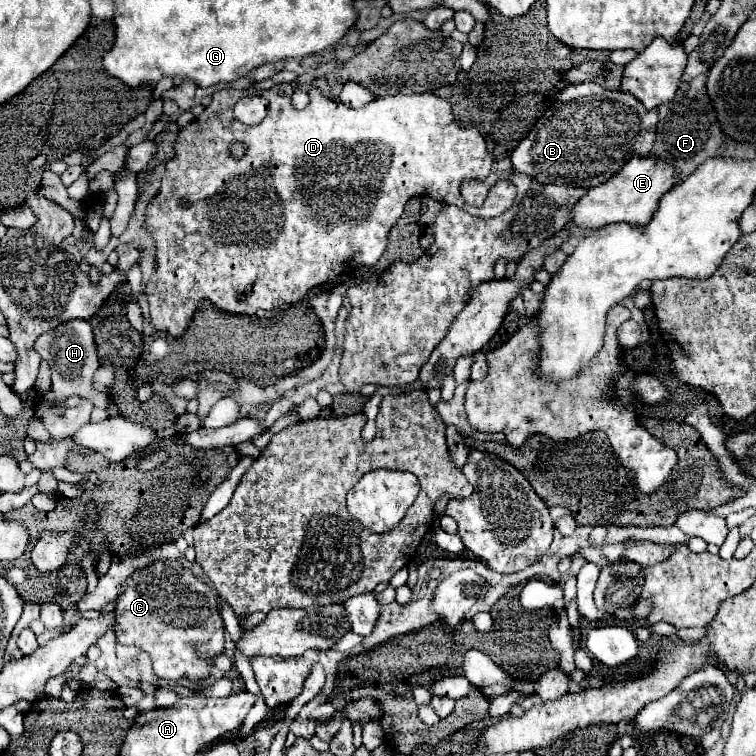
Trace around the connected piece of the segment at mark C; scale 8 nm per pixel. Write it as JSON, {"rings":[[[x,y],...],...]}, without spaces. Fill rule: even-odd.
{"rings":[[[176,559],[154,561],[134,571],[124,583],[116,599],[116,639],[122,645],[134,645],[152,659],[154,673],[160,679],[178,681],[188,677],[198,683],[208,679],[212,659],[224,653],[224,621],[218,611],[216,593],[198,579],[190,567],[182,567]]]}

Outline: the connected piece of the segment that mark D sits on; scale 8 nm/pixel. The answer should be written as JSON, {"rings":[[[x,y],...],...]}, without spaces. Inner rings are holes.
{"rings":[[[278,83],[266,91],[254,91],[254,89],[220,89],[212,95],[212,103],[202,111],[200,117],[196,117],[190,125],[186,125],[184,129],[178,131],[178,139],[176,139],[176,155],[172,161],[166,163],[166,175],[162,179],[162,187],[160,193],[154,197],[152,205],[148,207],[146,213],[146,227],[148,231],[154,235],[156,241],[156,255],[158,255],[158,277],[150,279],[144,285],[144,291],[148,295],[148,303],[150,303],[150,319],[154,323],[154,327],[158,331],[168,331],[170,335],[180,337],[188,323],[194,317],[196,305],[200,301],[210,301],[212,305],[216,305],[222,311],[228,313],[238,313],[238,315],[252,315],[258,309],[274,309],[280,305],[288,305],[288,303],[298,303],[300,299],[306,297],[306,293],[320,285],[334,281],[338,275],[341,276],[346,271],[352,271],[352,267],[358,265],[374,265],[380,255],[386,249],[388,243],[388,233],[392,229],[392,225],[400,219],[402,211],[404,211],[404,201],[408,201],[414,195],[428,195],[436,201],[442,201],[446,205],[456,205],[464,211],[468,211],[470,215],[478,215],[478,217],[496,217],[506,213],[516,199],[516,187],[509,180],[505,179],[504,185],[494,185],[488,193],[488,197],[484,202],[484,209],[474,209],[470,205],[466,205],[460,197],[460,181],[464,177],[478,177],[484,179],[490,171],[492,171],[492,163],[494,157],[488,153],[486,149],[486,141],[480,135],[480,131],[476,131],[476,127],[462,127],[454,121],[452,115],[452,107],[446,99],[434,95],[434,93],[420,93],[420,95],[394,95],[394,97],[378,97],[372,103],[360,107],[360,109],[350,109],[346,105],[342,105],[340,101],[332,101],[328,97],[324,97],[318,89],[310,91],[310,103],[306,109],[296,111],[290,103],[294,89],[290,83]],[[246,95],[260,95],[270,103],[268,115],[262,121],[262,125],[256,127],[246,127],[240,121],[234,119],[232,109],[236,105],[238,99],[246,97]],[[242,141],[248,145],[248,153],[242,159],[232,159],[230,157],[230,145]]]}

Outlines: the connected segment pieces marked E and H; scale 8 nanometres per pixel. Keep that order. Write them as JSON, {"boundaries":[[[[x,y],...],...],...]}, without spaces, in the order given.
{"boundaries":[[[[634,155],[612,179],[608,179],[608,183],[592,187],[576,203],[572,223],[586,229],[600,229],[604,225],[618,223],[618,221],[632,223],[632,225],[646,225],[656,213],[660,197],[666,191],[670,191],[674,185],[676,185],[674,167],[668,167],[668,163],[664,163],[662,159]]],[[[66,321],[36,339],[36,351],[48,361],[52,371],[52,391],[56,395],[56,407],[64,407],[64,401],[72,396],[89,399],[95,407],[107,409],[110,399],[92,387],[92,375],[100,365],[100,357],[94,343],[94,331],[88,321]]]]}

